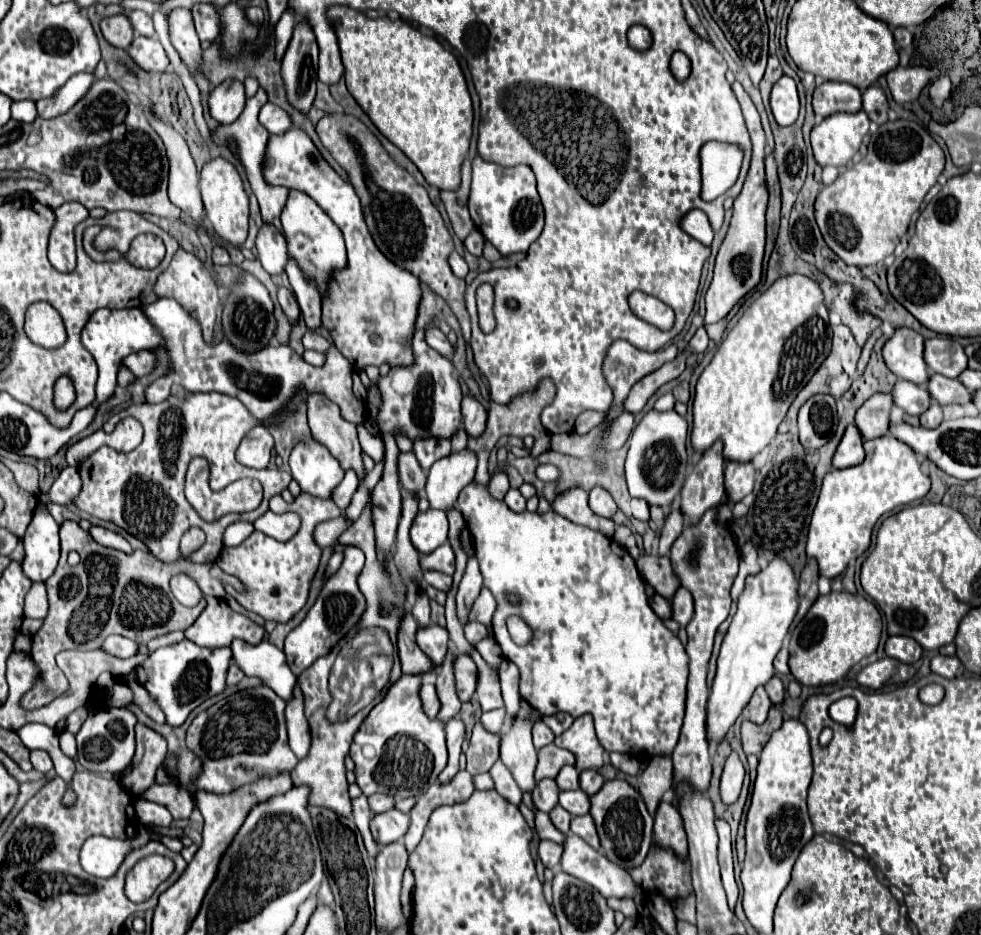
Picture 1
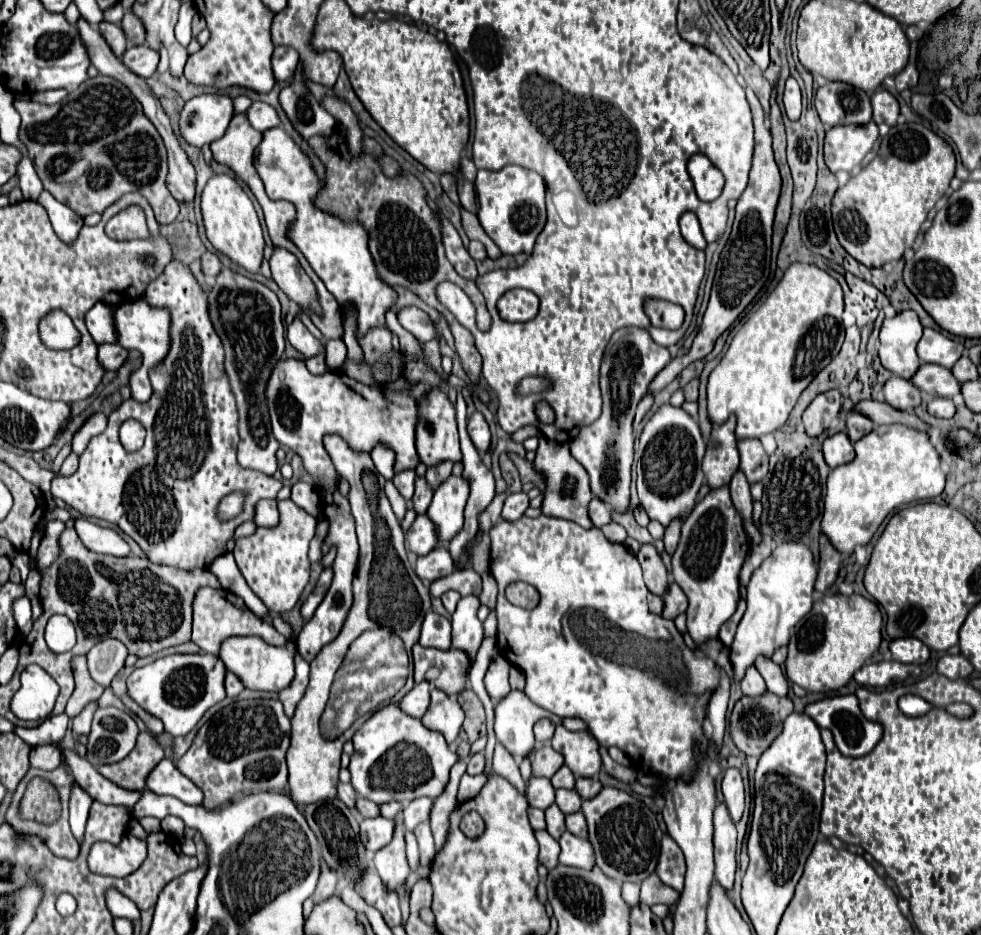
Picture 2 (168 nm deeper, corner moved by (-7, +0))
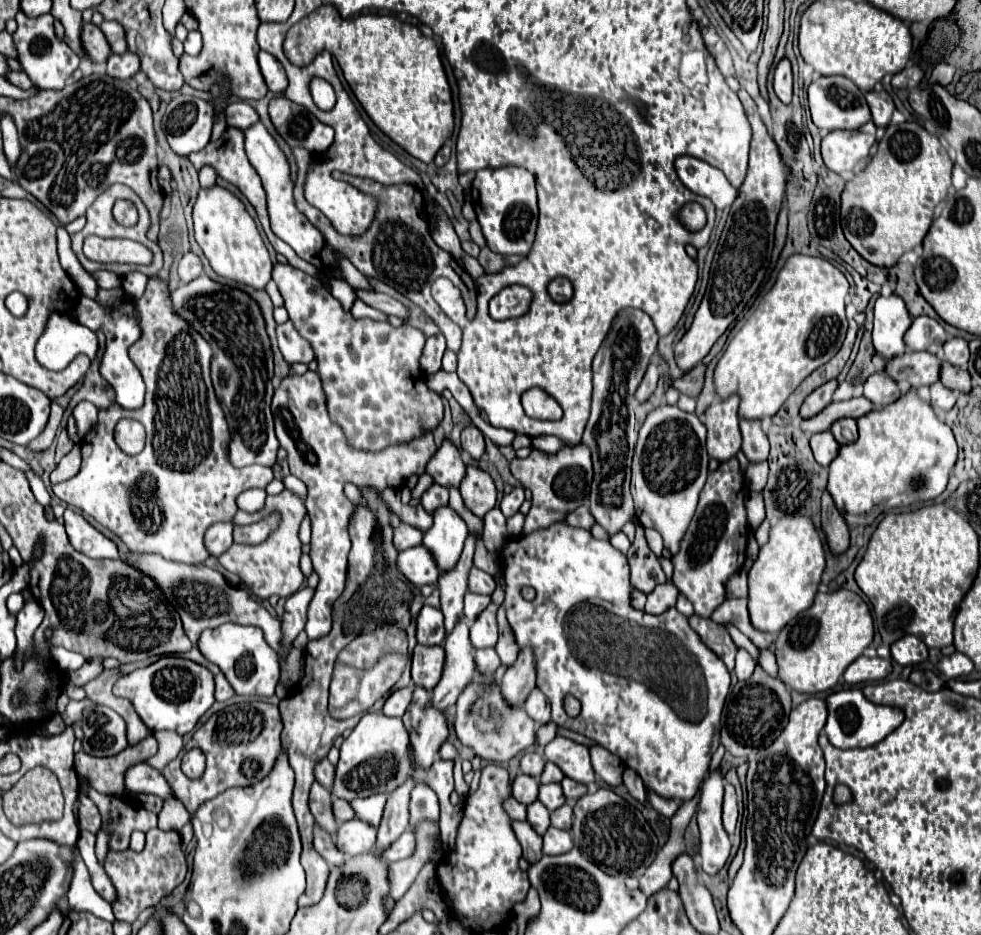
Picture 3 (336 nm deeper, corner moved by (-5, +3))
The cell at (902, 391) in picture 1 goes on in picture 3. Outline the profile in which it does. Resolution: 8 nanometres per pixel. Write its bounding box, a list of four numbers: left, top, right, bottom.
[864,373,900,407]

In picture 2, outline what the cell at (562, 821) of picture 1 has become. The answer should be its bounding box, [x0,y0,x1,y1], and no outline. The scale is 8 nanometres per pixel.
[544,804,566,840]

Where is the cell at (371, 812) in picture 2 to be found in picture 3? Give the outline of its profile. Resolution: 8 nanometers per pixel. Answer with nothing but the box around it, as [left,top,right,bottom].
[332,797,354,823]

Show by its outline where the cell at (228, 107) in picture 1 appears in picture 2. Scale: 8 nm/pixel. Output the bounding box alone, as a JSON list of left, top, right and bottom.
[178,94,232,148]

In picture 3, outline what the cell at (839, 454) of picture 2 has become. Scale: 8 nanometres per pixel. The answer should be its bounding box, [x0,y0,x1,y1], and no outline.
[810,431,840,467]

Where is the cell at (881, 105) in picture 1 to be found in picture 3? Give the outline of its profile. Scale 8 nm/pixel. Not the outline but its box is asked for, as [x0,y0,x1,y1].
[866,89,896,127]

